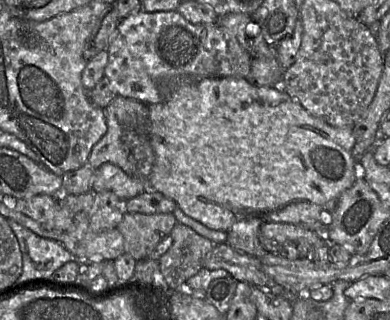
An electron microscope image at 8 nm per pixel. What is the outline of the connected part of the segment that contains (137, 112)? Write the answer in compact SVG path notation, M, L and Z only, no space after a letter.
M117 95L104 112L107 132L93 146L87 164L93 169L98 169L105 163L111 163L121 168L127 175L147 181L154 164L148 105Z

